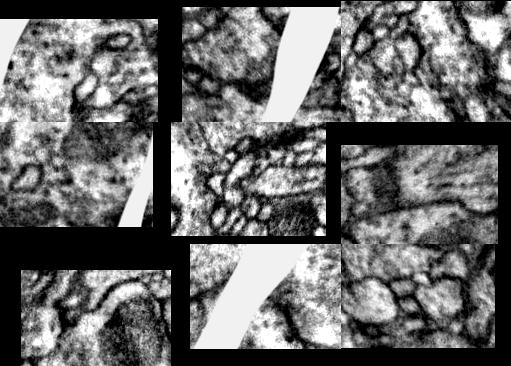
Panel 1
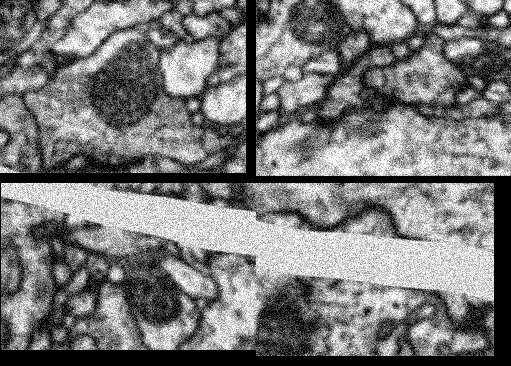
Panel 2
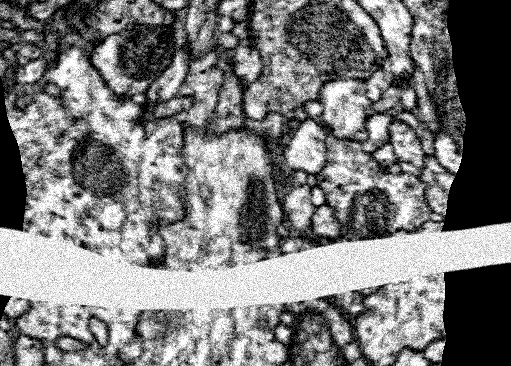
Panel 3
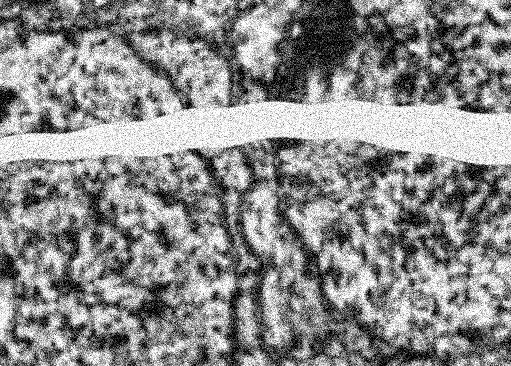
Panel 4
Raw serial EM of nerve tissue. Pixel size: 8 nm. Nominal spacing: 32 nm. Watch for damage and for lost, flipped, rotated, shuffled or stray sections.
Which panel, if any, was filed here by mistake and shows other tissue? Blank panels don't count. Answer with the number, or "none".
4

